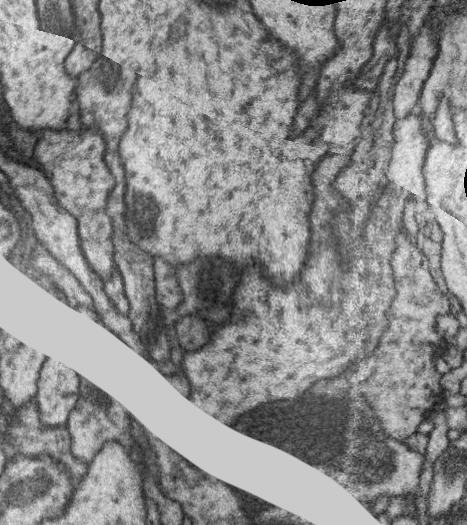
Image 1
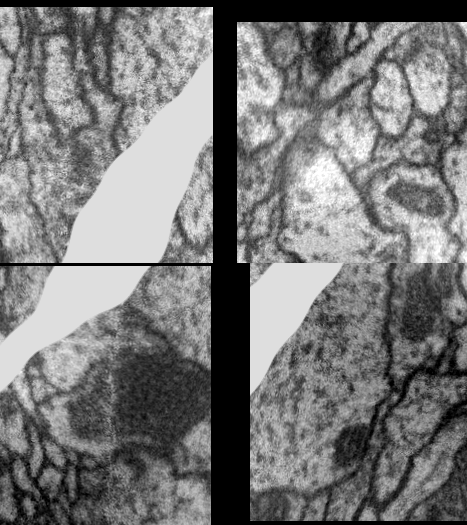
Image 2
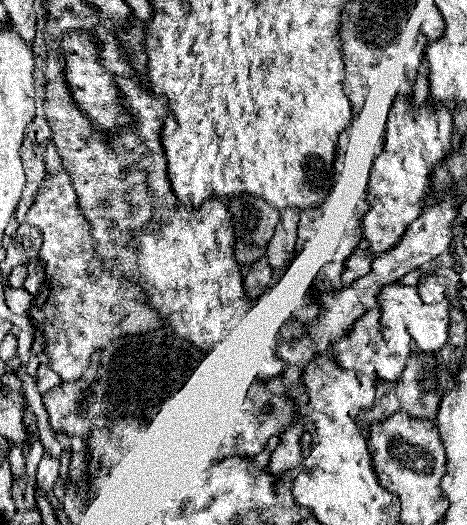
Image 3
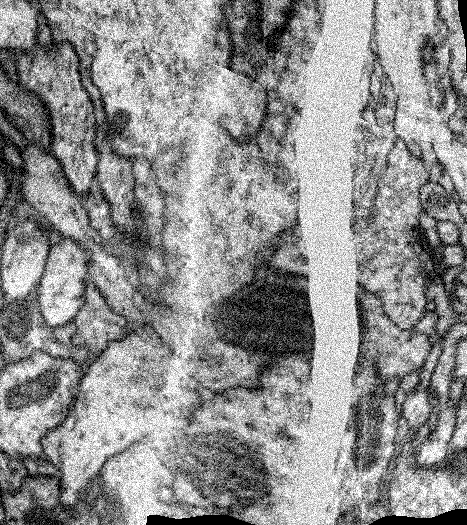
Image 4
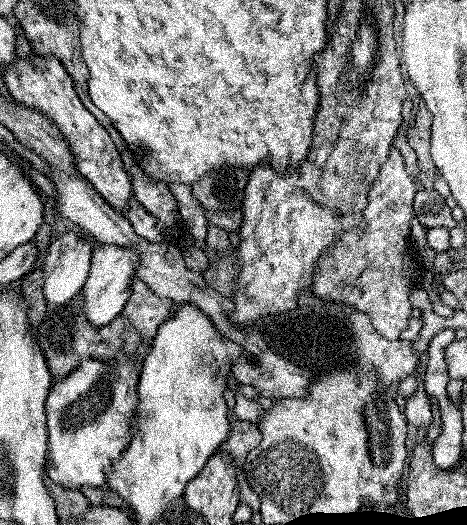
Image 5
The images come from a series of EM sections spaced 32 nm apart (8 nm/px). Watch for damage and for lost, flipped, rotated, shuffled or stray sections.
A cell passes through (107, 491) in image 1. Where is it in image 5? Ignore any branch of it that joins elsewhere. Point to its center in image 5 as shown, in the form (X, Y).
(186, 416)

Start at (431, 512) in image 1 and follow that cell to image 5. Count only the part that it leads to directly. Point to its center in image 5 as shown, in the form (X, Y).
(462, 358)

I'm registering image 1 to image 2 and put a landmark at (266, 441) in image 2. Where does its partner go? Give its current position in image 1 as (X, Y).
(235, 197)

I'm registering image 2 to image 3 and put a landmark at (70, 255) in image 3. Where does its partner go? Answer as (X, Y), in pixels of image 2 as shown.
(30, 248)

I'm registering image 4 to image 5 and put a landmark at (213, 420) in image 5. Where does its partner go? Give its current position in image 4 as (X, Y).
(144, 415)

